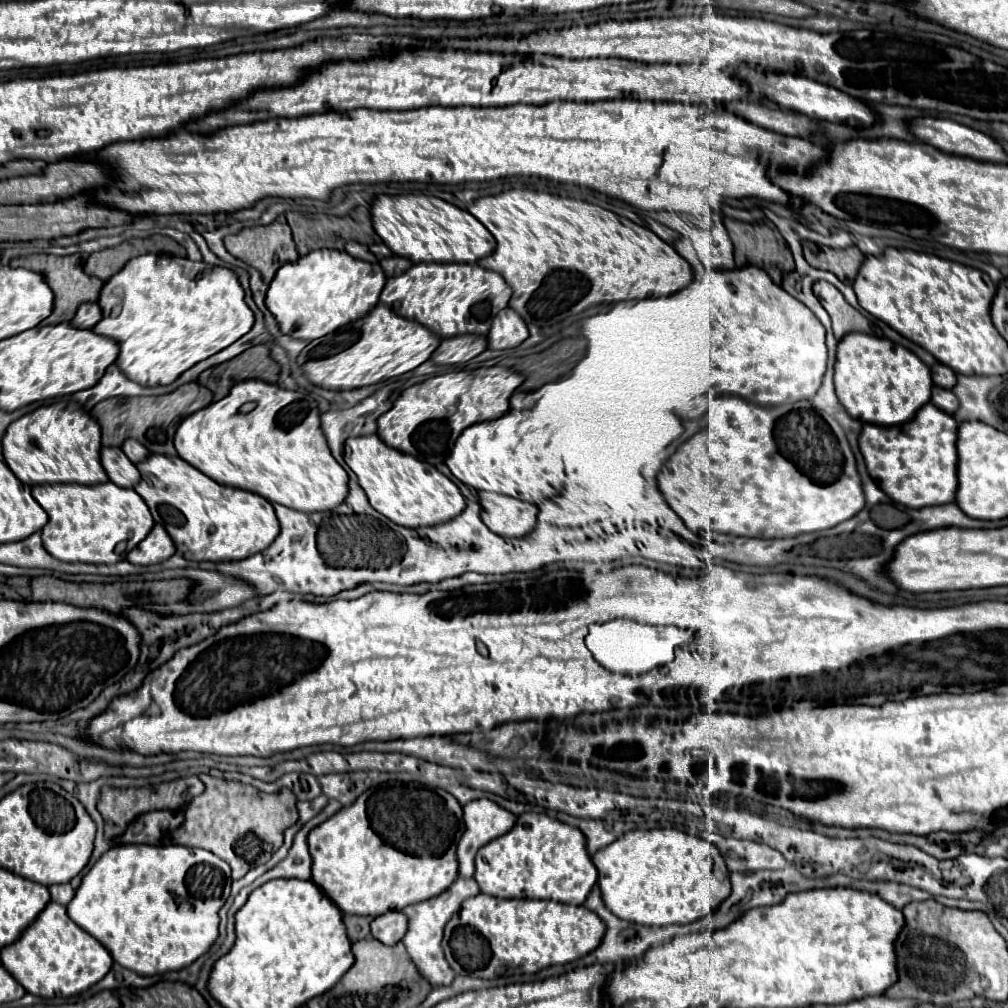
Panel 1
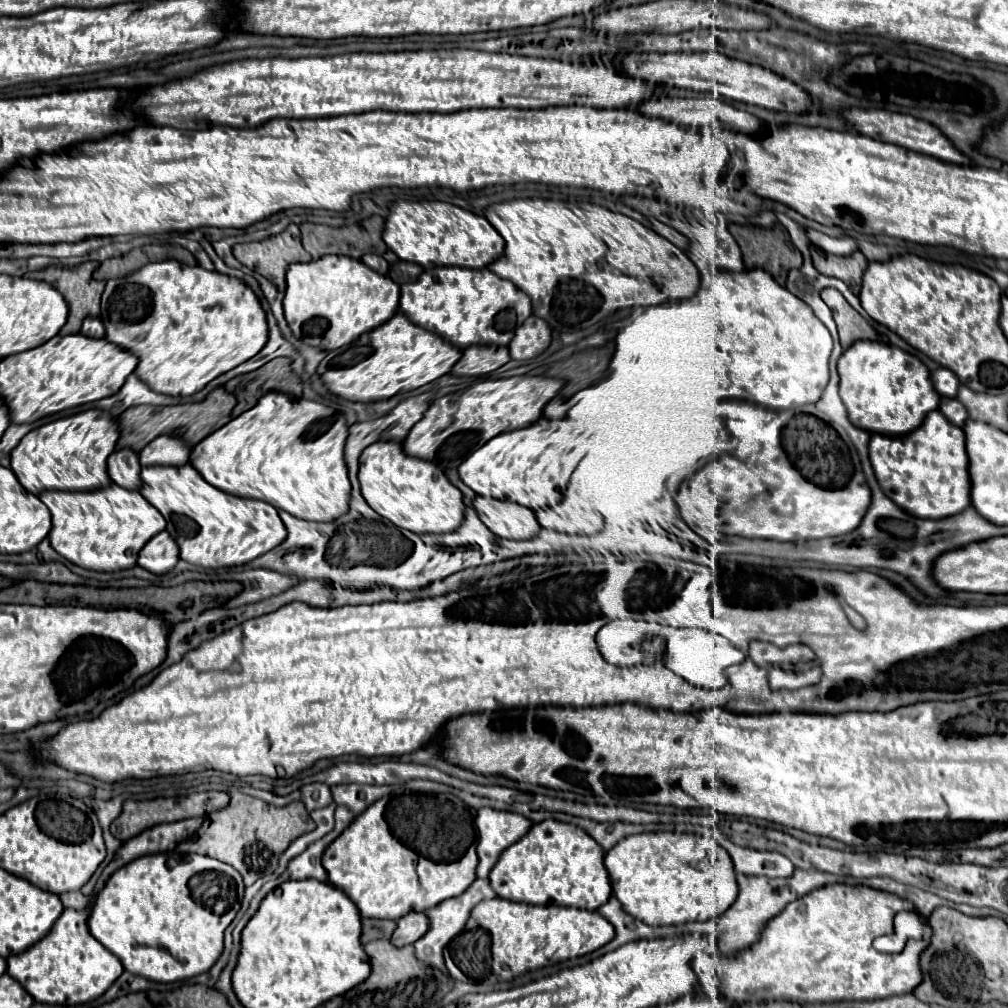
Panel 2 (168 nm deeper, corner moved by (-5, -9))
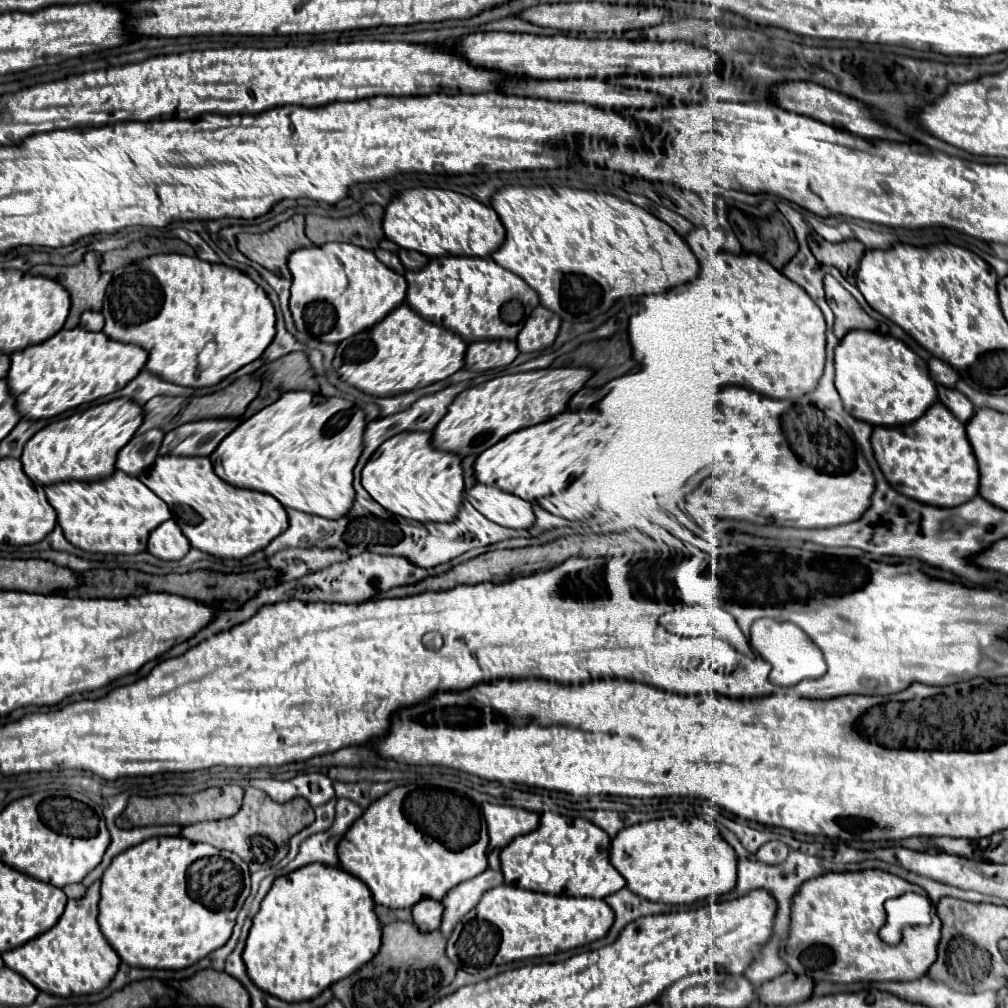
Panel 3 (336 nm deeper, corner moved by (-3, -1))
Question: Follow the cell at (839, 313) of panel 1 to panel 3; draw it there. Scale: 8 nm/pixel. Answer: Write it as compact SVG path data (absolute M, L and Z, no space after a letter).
M825 277L825 293L827 303L835 313L835 335L841 339L847 331L853 329L869 329L869 315L861 309L861 305L837 283L833 277Z

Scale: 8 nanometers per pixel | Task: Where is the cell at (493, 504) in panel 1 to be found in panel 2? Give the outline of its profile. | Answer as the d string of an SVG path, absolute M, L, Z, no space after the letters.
M475 497L473 507L479 519L499 537L505 539L531 539L539 533L541 525L535 519L535 513L517 503L507 503L501 499Z

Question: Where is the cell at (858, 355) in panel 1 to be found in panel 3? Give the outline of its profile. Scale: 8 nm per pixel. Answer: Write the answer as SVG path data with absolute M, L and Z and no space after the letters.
M851 331L835 347L835 387L841 395L843 407L855 419L871 425L899 427L917 421L937 401L937 385L927 373L927 363L917 353L913 353L903 341L891 335L883 337L873 331Z

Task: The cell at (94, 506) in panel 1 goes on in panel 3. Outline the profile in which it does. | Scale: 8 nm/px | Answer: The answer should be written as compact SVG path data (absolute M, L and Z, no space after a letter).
M115 471L111 477L83 483L67 481L45 487L45 495L57 513L57 525L63 529L65 539L89 553L109 555L135 555L145 551L149 533L171 519L167 503L163 503L151 489L137 477Z

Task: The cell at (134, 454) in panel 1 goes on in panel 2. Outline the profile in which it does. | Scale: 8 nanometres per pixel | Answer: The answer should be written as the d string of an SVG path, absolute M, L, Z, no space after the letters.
M161 435L151 441L141 453L141 465L187 465L191 455L191 445L179 437Z

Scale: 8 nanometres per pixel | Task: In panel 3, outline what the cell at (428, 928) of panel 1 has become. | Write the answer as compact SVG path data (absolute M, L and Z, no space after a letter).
M485 869L481 875L463 881L461 885L457 885L455 889L451 889L451 893L447 893L447 897L443 897L441 905L445 907L443 911L443 921L439 931L443 933L443 937L449 937L451 931L455 929L455 925L459 923L459 919L463 915L467 915L481 899L481 895L503 883L503 873L501 871L493 871L493 869Z

